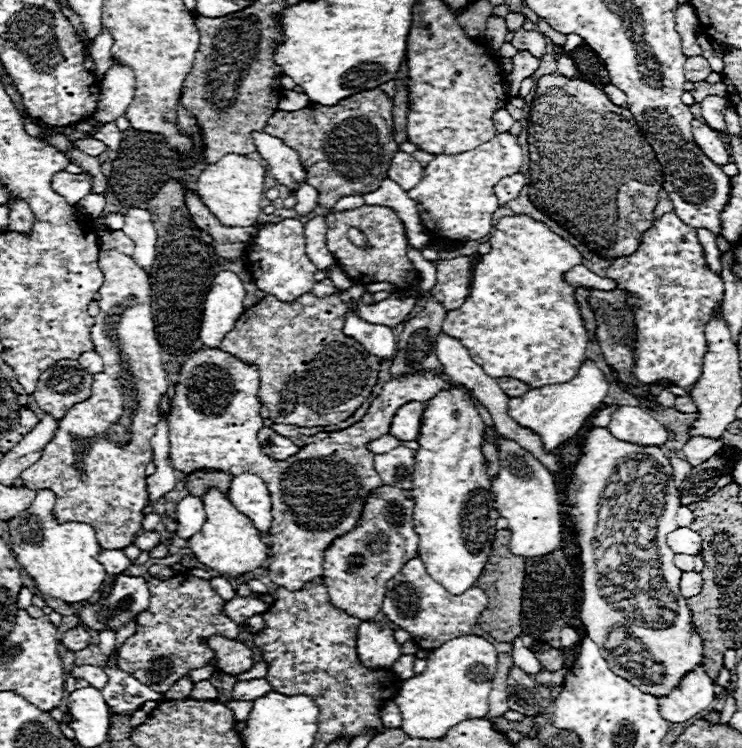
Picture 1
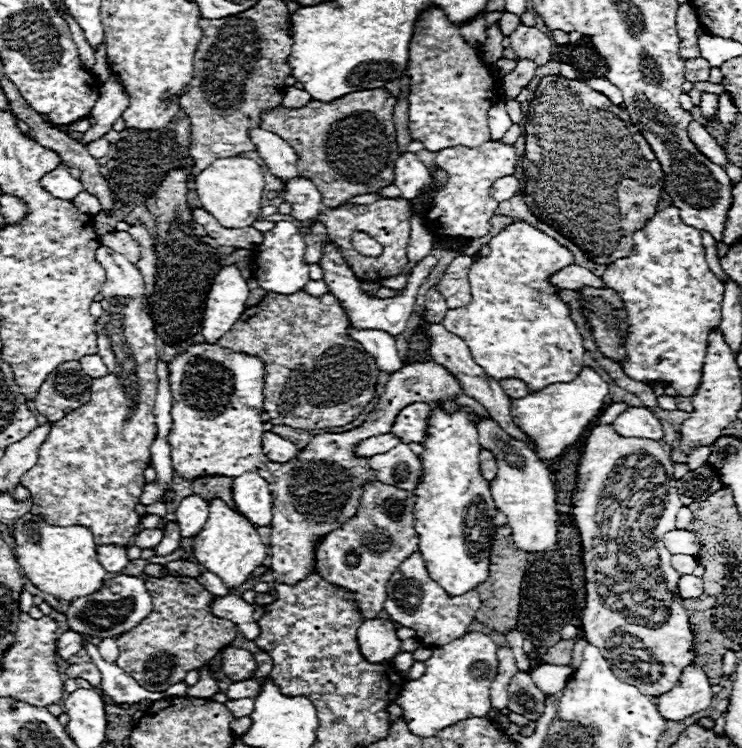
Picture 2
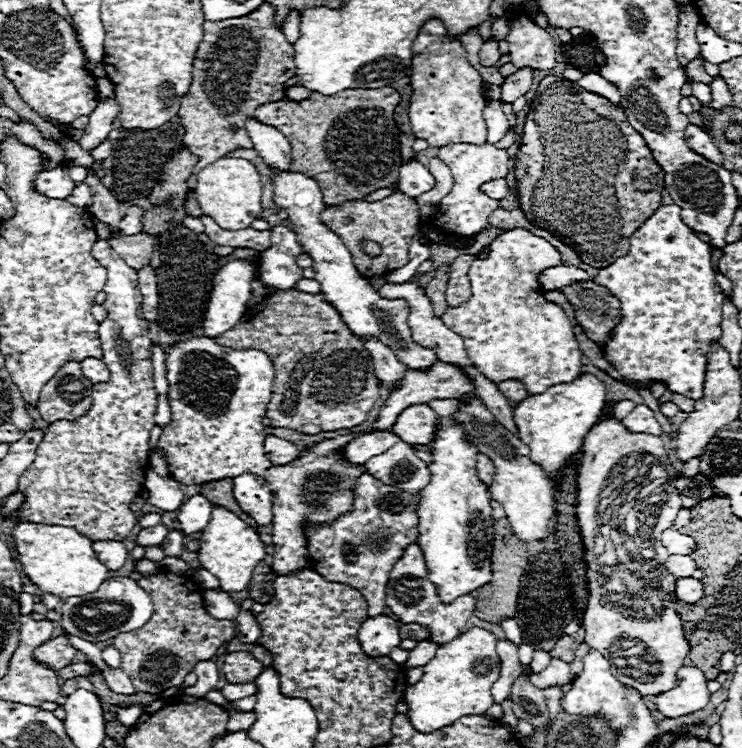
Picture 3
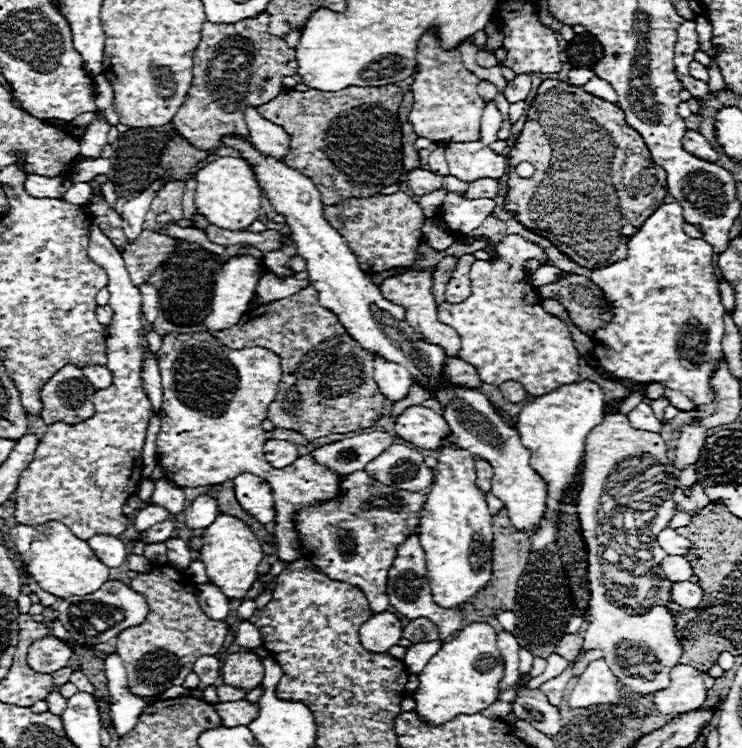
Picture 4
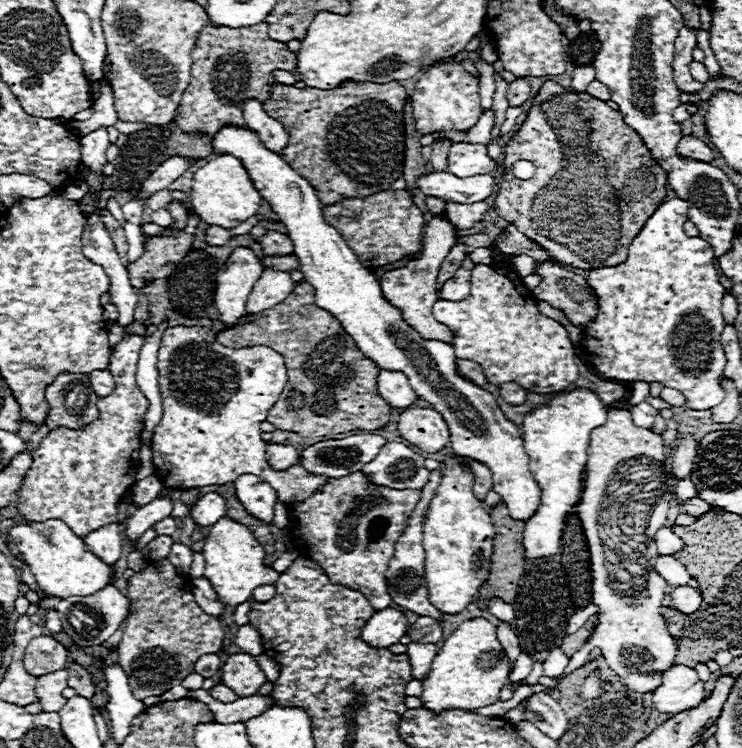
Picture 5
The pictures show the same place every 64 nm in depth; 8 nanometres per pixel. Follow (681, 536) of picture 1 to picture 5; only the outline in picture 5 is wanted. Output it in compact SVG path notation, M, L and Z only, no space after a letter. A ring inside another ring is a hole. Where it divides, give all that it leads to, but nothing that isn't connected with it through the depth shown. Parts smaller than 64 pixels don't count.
M662 527L658 530L654 536L654 542L656 543L656 548L662 556L668 556L668 554L674 554L682 548L682 540L676 538L672 534L672 530L669 527Z

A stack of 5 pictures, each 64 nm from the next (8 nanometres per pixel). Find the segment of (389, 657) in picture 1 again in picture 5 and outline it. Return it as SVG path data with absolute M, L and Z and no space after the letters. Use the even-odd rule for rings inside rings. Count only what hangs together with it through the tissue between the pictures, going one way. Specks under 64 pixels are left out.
M384 608L376 610L366 628L362 630L362 636L368 644L378 648L388 648L396 644L408 630L408 616L400 608Z

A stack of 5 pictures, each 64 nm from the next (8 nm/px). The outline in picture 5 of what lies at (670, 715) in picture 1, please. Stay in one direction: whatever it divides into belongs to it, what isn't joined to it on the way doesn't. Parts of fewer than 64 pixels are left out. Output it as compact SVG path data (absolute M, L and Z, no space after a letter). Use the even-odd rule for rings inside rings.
M672 666L662 672L662 684L652 692L652 704L658 712L684 712L706 698L704 682L694 668Z

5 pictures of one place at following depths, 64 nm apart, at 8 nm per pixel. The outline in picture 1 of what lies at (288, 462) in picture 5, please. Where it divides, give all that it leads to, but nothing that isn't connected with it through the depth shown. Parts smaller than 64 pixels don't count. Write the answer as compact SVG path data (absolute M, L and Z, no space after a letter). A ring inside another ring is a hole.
M262 428L258 440L260 440L262 452L274 460L286 460L300 450L290 438L276 434L272 428Z

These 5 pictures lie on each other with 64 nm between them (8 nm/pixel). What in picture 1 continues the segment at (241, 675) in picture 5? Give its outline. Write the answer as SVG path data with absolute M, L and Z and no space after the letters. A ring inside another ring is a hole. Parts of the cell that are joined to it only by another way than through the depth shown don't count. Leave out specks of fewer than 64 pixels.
M212 636L208 644L212 644L212 650L216 652L216 660L218 660L216 664L224 674L238 676L254 666L252 650L236 640L228 640L224 636Z

